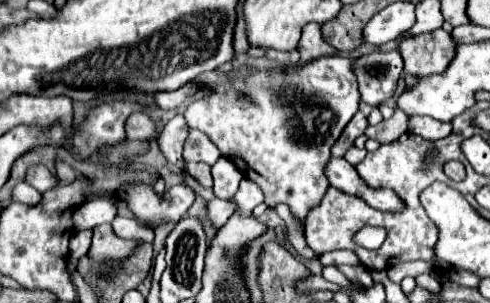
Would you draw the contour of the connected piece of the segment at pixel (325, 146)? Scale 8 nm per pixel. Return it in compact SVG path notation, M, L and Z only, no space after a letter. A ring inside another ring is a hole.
M325 56L319 60L309 62L293 76L281 76L279 72L249 72L231 78L225 78L219 72L207 72L207 76L201 76L199 80L205 84L205 88L211 88L213 92L207 98L195 100L187 106L185 120L189 128L197 128L205 132L211 142L219 148L221 156L229 158L247 178L257 182L265 192L265 204L273 208L275 204L289 204L291 212L305 220L307 212L323 198L323 192L327 190L329 182L323 176L323 164L329 160L331 146L341 136L347 122L355 116L359 110L361 94L357 76L353 70L357 58L353 56ZM249 168L257 172L257 176L249 176Z

